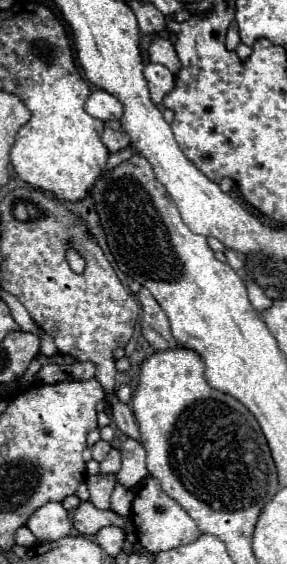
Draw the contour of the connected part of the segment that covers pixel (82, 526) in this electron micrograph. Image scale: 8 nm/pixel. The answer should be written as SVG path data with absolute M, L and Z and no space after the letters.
M82 502L82 504L76 508L76 514L72 516L74 528L76 528L82 536L92 536L92 534L96 534L100 528L110 526L110 524L124 528L124 526L126 526L126 520L128 520L128 518L116 516L116 512L112 512L112 510L98 510L98 508L94 508L90 502Z

